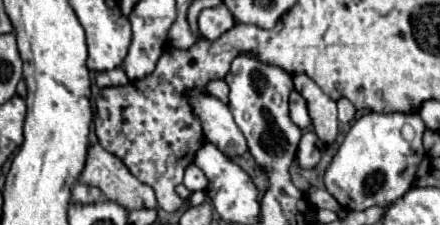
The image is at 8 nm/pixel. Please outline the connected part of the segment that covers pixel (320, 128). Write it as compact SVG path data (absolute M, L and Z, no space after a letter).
M295 74L293 82L295 90L301 92L309 104L309 114L313 120L315 134L325 144L333 144L337 138L337 124L339 124L335 102L307 74Z

